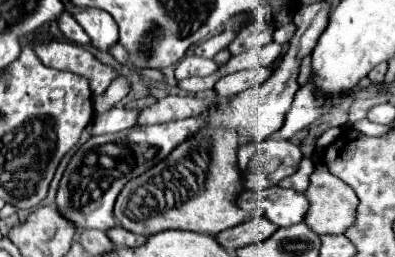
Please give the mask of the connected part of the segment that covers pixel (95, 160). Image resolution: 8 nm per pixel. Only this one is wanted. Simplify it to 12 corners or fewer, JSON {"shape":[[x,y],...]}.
{"shape":[[183,118],[91,136],[55,204],[77,230],[119,226],[121,188],[207,128]]}

